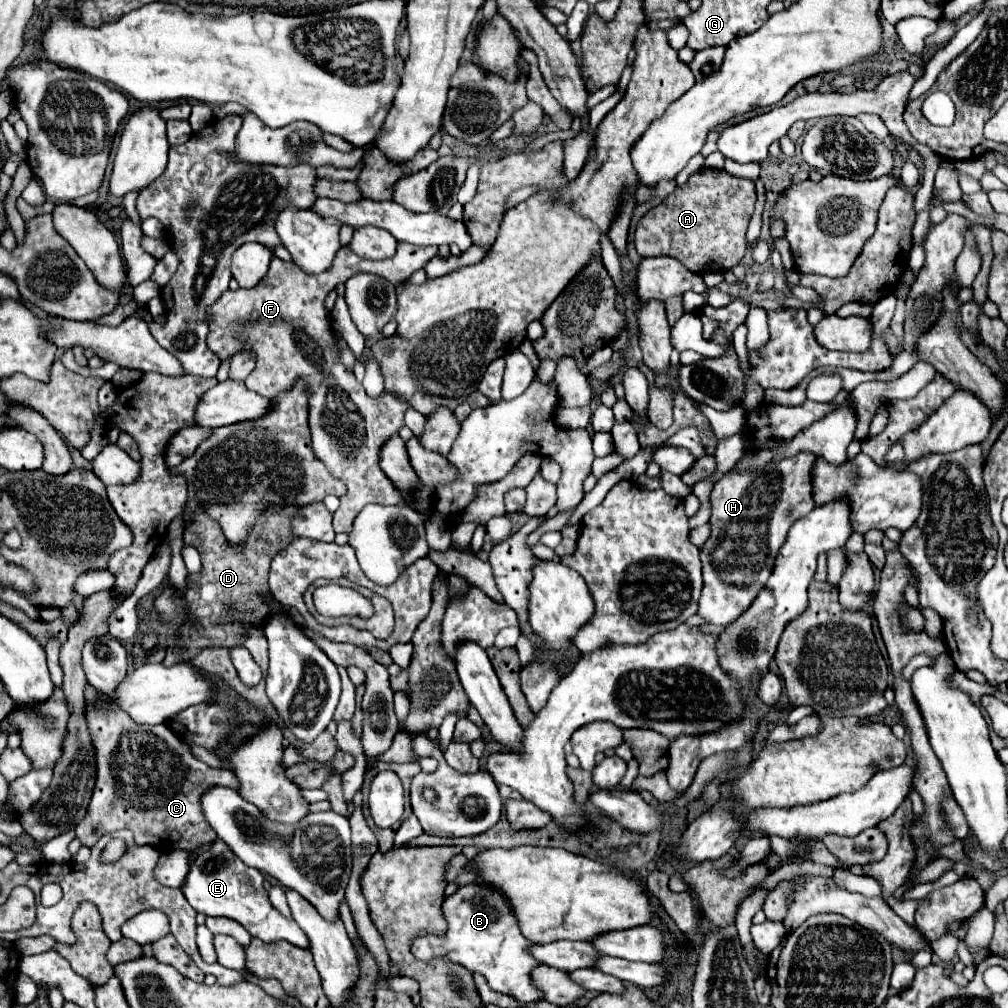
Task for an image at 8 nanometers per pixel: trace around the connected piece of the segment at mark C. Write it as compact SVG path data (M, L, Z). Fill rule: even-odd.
M91 684L85 686L85 700L87 700L87 722L89 722L89 730L91 730L93 746L95 746L95 752L97 752L97 784L95 784L95 790L93 790L93 798L91 798L91 804L89 804L87 816L85 816L83 822L75 828L77 838L81 840L83 846L89 846L89 848L91 848L91 846L93 846L103 834L109 834L109 832L115 832L115 830L127 828L127 830L133 832L137 844L149 844L149 846L155 846L155 848L159 846L159 850L165 852L165 854L167 854L167 852L173 852L173 850L187 850L187 852L191 854L191 856L189 856L189 864L193 864L199 846L209 844L209 842L213 842L213 840L217 838L215 832L213 832L213 828L207 824L205 816L201 814L201 788L207 790L207 788L211 788L211 786L225 786L225 788L233 788L233 790L239 792L239 780L235 780L235 774L233 774L231 770L227 770L227 768L219 768L219 770L215 770L215 768L209 768L209 766L207 766L205 762L201 762L199 758L195 758L195 756L191 754L191 748L189 748L179 736L175 736L175 734L169 730L167 724L157 724L157 726L135 724L135 722L127 716L127 712L123 712L123 710L119 710L119 708L115 708L115 706L109 706L107 710L105 710L105 708L99 708L97 702L99 702L99 700L107 700L107 698L105 698L99 690L91 688Z

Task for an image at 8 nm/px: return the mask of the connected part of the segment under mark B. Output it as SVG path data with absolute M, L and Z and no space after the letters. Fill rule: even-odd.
M473 882L461 886L455 894L445 898L443 914L449 922L445 936L425 936L413 942L411 952L419 960L447 956L449 960L463 964L467 970L483 974L493 990L509 994L521 1004L543 1000L543 992L539 992L531 980L533 968L537 968L541 962L529 954L533 942L519 932L519 926L515 924L511 908L507 908L507 900L503 900L503 896L491 892L491 888L483 888L483 884Z

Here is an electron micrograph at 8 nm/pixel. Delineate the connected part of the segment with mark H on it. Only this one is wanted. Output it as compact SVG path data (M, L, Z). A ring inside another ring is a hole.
M799 452L789 458L775 458L767 462L763 468L755 472L731 470L725 474L709 496L711 500L711 534L707 542L701 546L701 566L703 566L703 592L699 600L699 614L707 618L715 626L727 626L735 622L749 606L751 600L759 594L759 588L767 584L771 576L771 568L775 566L775 556L783 542L787 540L787 532L801 516L815 508L813 492L811 492L811 464L815 462L815 454Z

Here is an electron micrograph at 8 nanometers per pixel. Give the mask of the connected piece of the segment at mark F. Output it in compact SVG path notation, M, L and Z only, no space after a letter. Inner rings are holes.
M397 242L397 252L393 258L375 262L375 260L363 260L349 246L343 246L337 252L337 258L335 258L331 270L327 270L323 274L305 274L295 264L273 258L269 274L255 288L251 288L251 290L239 288L235 292L227 290L215 304L211 304L207 308L207 324L209 324L207 342L209 342L209 348L221 360L233 356L241 348L253 348L255 350L257 366L255 366L253 374L245 380L245 386L249 390L255 390L257 394L267 396L267 398L275 398L277 392L291 390L295 380L305 382L305 388L309 392L309 428L311 428L313 452L331 470L333 476L337 476L339 480L343 480L347 484L347 494L341 498L341 506L333 514L333 530L335 532L345 532L345 534L351 532L355 516L369 502L377 502L377 504L385 504L385 506L387 504L401 504L399 492L395 490L391 480L379 468L379 448L383 446L383 440L387 440L399 432L399 428L403 426L403 412L407 412L407 408L411 404L407 404L405 400L399 400L399 396L391 396L391 392L387 392L387 390L383 392L383 396L377 396L375 400L371 400L365 394L361 382L357 382L355 374L351 370L347 370L341 362L341 350L339 350L337 338L331 332L331 322L329 322L329 314L325 312L323 300L333 288L337 288L337 284L347 282L351 276L361 274L361 272L377 274L377 276L383 276L385 280L389 280L391 284L399 284L399 282L407 280L415 270L423 268L423 264L427 264L435 254L437 254L435 246L413 246L407 242ZM339 414L343 418L349 416L353 420L353 424L345 422L345 426L353 428L351 434L343 432L341 424L337 430L331 428L331 422L337 420Z

